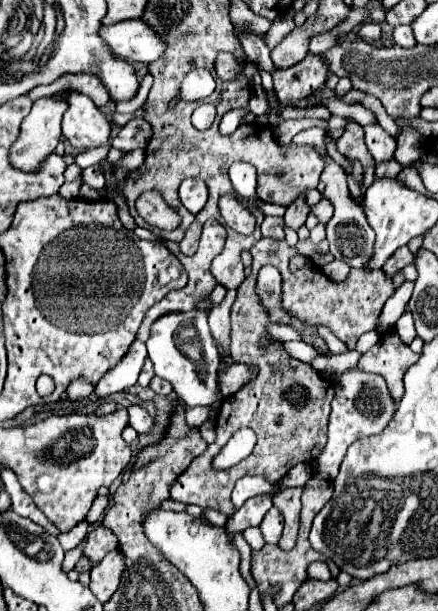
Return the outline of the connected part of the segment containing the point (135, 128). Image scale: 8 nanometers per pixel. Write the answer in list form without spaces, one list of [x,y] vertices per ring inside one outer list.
[[[130,120],[124,128],[120,128],[118,136],[112,140],[114,148],[120,148],[124,152],[136,150],[136,148],[146,148],[152,136],[150,122],[146,120]]]

